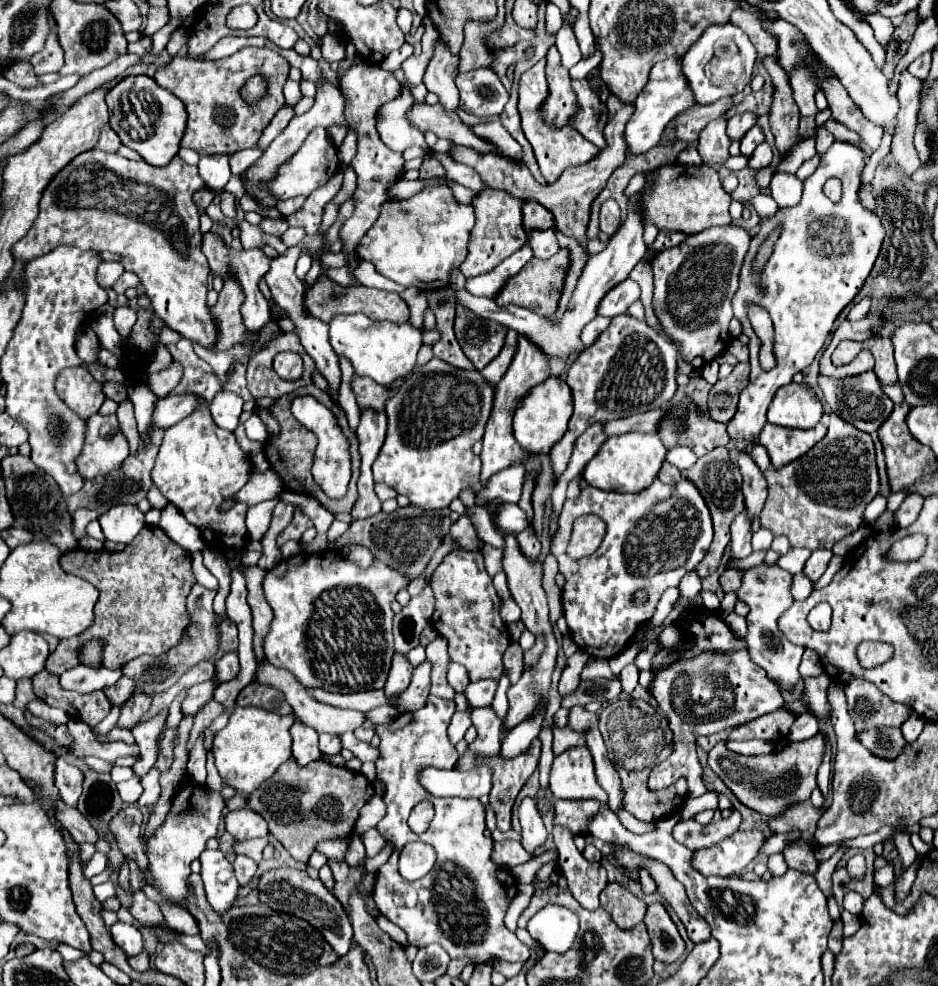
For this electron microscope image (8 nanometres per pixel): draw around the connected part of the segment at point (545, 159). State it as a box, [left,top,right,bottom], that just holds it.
[519,58,599,184]

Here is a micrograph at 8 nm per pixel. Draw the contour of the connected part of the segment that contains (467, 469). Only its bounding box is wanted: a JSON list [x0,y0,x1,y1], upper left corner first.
[373,358,495,510]

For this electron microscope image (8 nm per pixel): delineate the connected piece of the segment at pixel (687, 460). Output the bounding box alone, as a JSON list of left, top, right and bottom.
[667,446,697,470]

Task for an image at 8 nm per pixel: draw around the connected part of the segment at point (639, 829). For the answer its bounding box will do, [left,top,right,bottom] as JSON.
[615,810,655,834]

